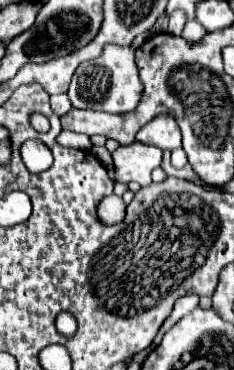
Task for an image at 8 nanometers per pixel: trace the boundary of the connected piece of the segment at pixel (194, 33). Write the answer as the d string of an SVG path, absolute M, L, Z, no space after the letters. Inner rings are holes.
M188 21L186 27L184 27L184 31L182 31L182 37L186 41L192 41L192 43L200 41L204 35L206 35L206 29L198 21Z

